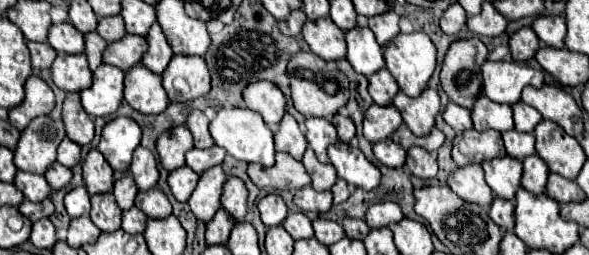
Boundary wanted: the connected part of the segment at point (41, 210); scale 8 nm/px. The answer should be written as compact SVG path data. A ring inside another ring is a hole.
M45 199L45 201L41 201L41 203L31 203L31 201L23 201L23 205L19 205L19 211L33 223L33 221L39 221L39 219L43 219L43 217L49 217L51 213L53 213L53 209L51 209L51 199Z

